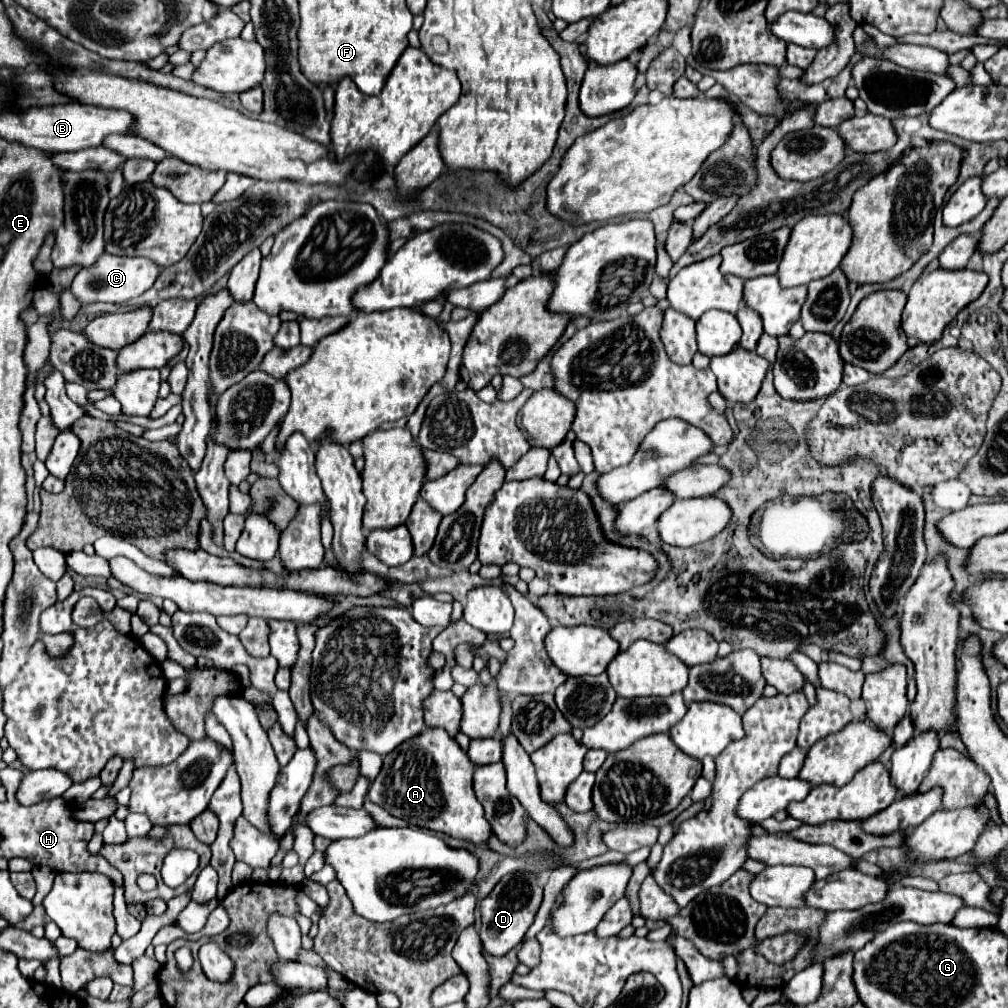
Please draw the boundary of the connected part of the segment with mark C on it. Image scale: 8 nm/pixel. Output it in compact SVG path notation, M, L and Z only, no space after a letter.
M103 253L93 265L77 273L77 277L71 283L71 293L77 297L81 305L87 305L87 303L119 305L151 289L157 275L159 275L159 267L153 261L147 261L145 257L115 257L115 255Z

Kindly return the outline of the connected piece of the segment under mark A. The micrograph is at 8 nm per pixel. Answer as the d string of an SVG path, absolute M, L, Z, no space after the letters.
M425 727L417 737L383 757L383 767L369 789L369 799L391 815L417 827L443 831L483 845L491 827L483 817L483 805L473 791L473 769L475 765L467 753L445 729Z

